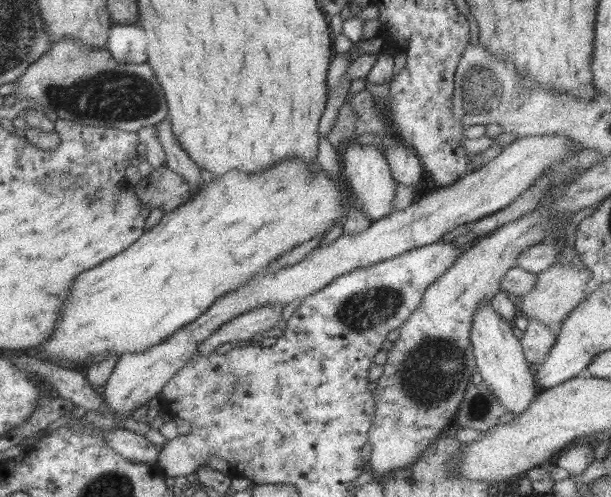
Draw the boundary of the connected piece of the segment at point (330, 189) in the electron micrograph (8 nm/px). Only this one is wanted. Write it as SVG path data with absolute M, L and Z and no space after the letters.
M290 157L272 165L263 170L263 173L239 173L239 169L233 169L231 173L225 173L221 177L213 178L211 183L205 184L201 191L193 193L192 200L183 203L177 209L167 212L162 217L162 220L152 228L143 232L143 235L132 243L125 251L118 253L115 257L103 261L98 266L93 268L93 271L83 271L77 279L75 285L71 289L69 297L66 299L67 305L63 307L61 323L57 325L56 334L51 336L44 343L43 351L45 357L49 359L65 359L65 361L88 361L89 355L109 355L109 353L124 353L139 352L149 349L149 347L157 345L167 337L171 337L173 333L177 333L179 329L183 329L185 325L189 325L195 321L205 310L208 310L220 297L239 289L244 283L253 279L260 271L264 271L266 267L277 257L281 257L284 253L291 251L294 247L301 245L304 241L311 241L314 237L322 237L324 233L328 233L336 223L343 223L346 219L351 204L349 200L356 201L349 185L343 185L343 181L337 181L329 172L323 171L323 168L318 164L311 169L308 168L308 163L301 158Z

